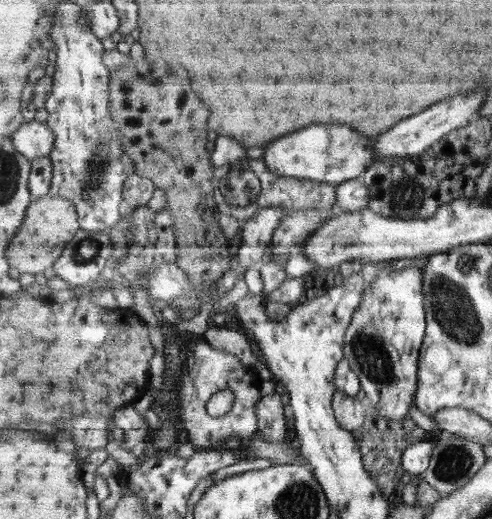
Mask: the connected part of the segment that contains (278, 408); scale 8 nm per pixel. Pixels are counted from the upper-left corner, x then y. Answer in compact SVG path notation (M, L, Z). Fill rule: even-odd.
M276 393L262 397L256 405L258 417L258 431L264 435L267 441L281 443L287 437L287 415L285 405L281 401L283 397Z

